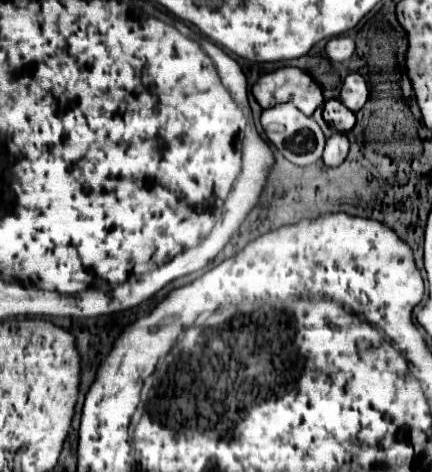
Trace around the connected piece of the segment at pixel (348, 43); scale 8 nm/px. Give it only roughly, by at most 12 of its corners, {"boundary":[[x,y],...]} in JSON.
{"boundary":[[336,36],[326,44],[326,54],[336,62],[354,54],[350,36]]}

